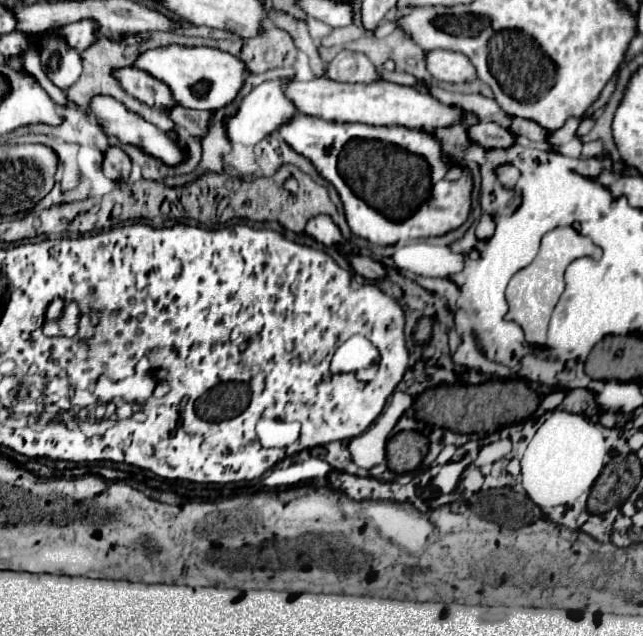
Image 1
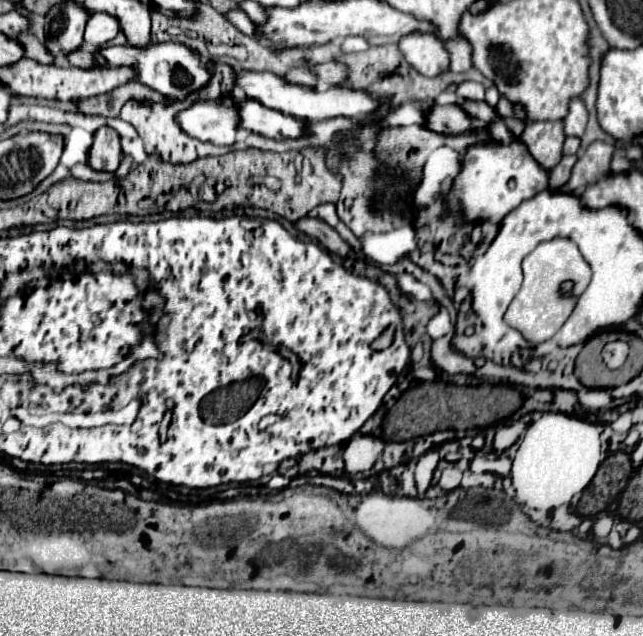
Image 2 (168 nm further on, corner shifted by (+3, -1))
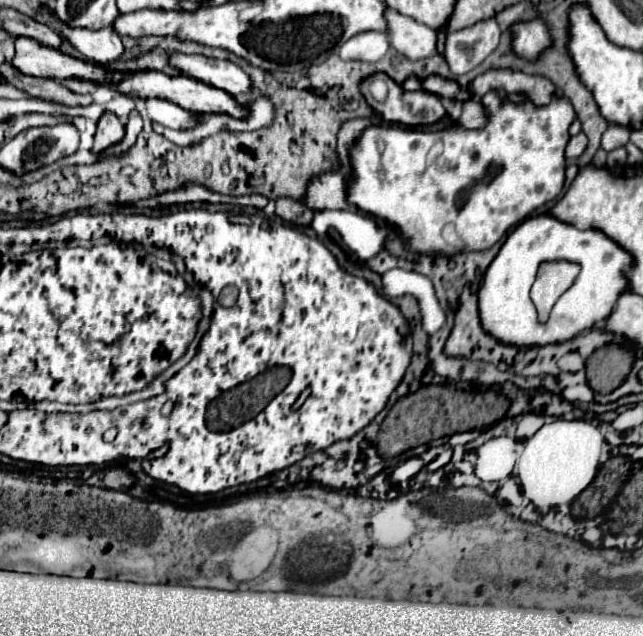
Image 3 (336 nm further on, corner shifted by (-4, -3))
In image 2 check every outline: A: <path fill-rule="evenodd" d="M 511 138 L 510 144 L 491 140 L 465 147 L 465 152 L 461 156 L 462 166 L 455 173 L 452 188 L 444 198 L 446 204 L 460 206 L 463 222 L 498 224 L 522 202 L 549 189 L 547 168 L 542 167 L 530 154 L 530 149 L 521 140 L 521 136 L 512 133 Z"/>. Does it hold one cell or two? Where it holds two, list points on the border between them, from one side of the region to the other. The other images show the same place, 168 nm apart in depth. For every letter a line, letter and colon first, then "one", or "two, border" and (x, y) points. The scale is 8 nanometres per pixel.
A: one

